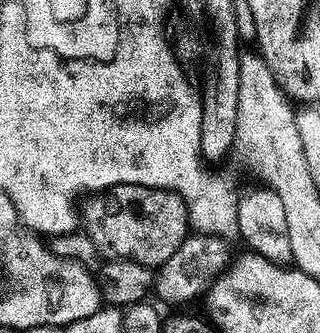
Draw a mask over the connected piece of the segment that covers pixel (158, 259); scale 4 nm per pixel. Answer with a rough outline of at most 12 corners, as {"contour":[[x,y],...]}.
{"contour":[[114,184],[81,208],[100,257],[155,270],[189,235],[185,202]]}

